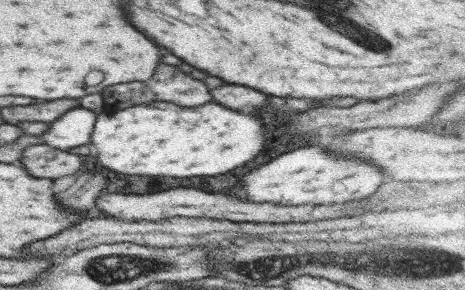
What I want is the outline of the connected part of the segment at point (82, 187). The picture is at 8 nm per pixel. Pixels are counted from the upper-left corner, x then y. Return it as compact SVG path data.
M86 172L82 176L78 176L76 182L68 190L64 190L56 196L58 196L58 202L62 206L74 208L74 210L88 210L94 206L94 200L98 198L98 194L104 186L106 186L104 174Z

